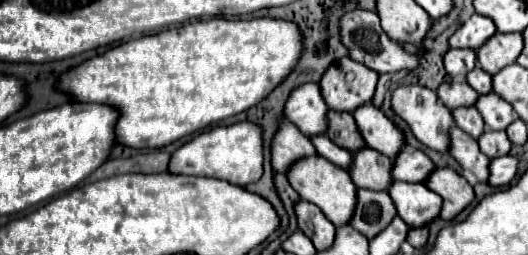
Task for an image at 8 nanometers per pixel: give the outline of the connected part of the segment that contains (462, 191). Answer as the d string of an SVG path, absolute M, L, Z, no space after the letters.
M437 168L427 178L427 186L443 198L443 210L441 210L443 220L453 220L475 198L473 186L453 168Z

